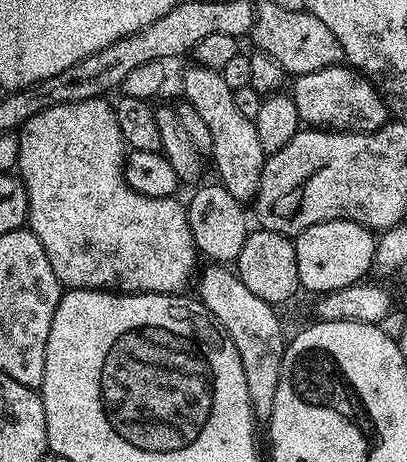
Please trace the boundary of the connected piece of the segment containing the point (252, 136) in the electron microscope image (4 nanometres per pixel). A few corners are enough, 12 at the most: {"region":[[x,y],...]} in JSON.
{"region":[[218,71],[183,75],[182,98],[213,136],[218,182],[244,205],[261,185],[255,120]]}

